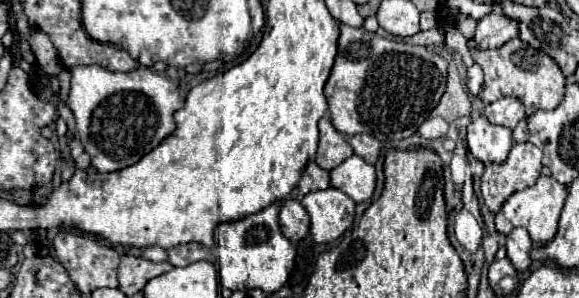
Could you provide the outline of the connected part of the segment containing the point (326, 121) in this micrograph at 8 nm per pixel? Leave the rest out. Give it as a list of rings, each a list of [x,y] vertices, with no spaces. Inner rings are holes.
[[[323,117],[319,121],[319,149],[317,149],[317,159],[315,163],[321,167],[321,169],[335,169],[337,165],[341,165],[347,157],[353,155],[353,149],[347,141],[345,135],[341,135],[333,125],[331,125],[331,119],[329,117]]]

